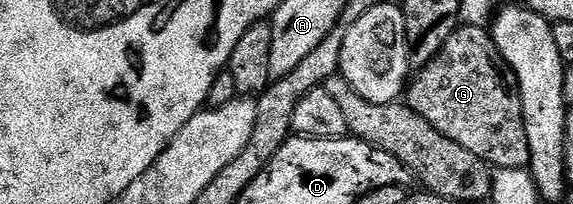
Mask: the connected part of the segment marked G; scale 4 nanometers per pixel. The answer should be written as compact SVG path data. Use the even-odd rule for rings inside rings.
M486 26L456 27L449 41L441 45L439 55L414 72L405 91L405 103L411 107L413 113L423 117L433 129L449 137L449 141L457 141L457 145L469 149L469 153L477 153L477 157L481 157L492 168L530 168L529 137L525 137L525 117L523 102L519 96L519 82L511 72L511 67L501 57Z

